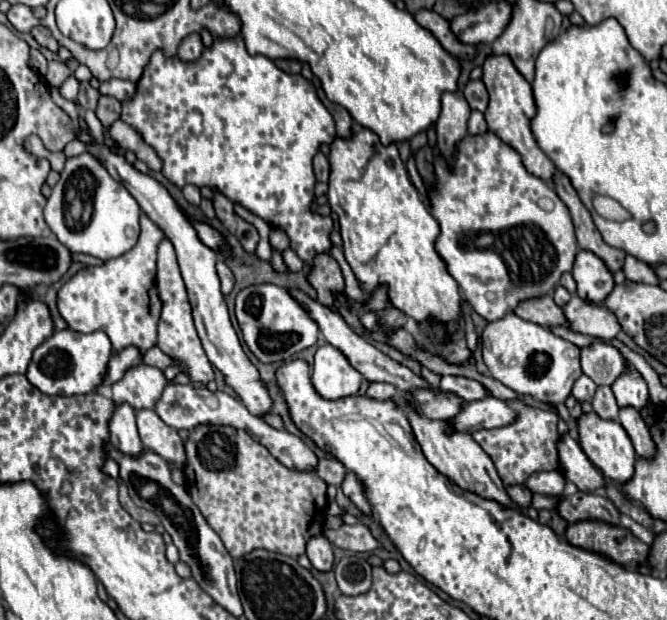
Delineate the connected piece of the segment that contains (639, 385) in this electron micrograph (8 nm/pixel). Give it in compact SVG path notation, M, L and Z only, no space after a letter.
M628 369L626 373L622 373L614 383L612 383L612 391L616 395L616 401L620 407L638 407L642 409L648 403L648 389L646 383L642 379L642 375L638 375L636 369Z

